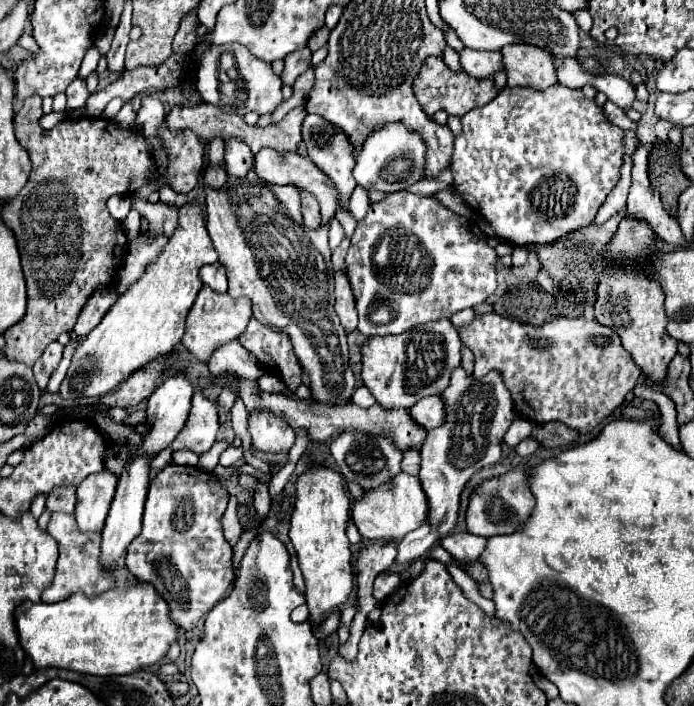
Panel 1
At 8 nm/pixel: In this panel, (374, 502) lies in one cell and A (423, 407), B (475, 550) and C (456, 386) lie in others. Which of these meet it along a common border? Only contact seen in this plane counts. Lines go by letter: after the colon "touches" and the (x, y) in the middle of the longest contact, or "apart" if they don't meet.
A: apart
B: apart
C: touches (426, 512)

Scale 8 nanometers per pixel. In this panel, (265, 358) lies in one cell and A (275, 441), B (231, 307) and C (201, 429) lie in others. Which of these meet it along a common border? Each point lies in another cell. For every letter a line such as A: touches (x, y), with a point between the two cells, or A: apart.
A: apart
B: touches (246, 327)
C: apart

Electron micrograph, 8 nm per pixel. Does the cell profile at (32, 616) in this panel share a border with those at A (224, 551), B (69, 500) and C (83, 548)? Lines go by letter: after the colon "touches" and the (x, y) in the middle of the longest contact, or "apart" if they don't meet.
A: touches (166, 604)
B: apart
C: touches (76, 592)

